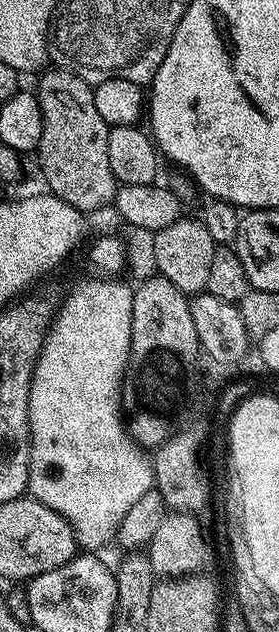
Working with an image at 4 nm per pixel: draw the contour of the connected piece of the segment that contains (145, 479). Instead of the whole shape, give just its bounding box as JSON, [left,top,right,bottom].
[28,280,154,550]

